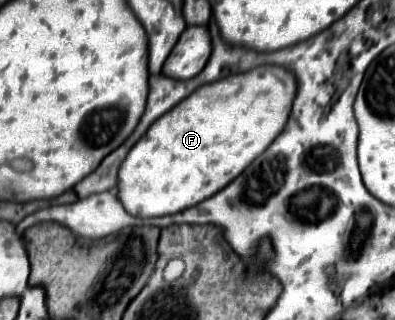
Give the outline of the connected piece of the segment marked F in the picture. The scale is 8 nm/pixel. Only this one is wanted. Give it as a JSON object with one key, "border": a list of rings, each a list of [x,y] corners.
{"border":[[[275,65],[255,67],[247,73],[231,75],[231,79],[219,79],[219,83],[207,83],[207,87],[193,91],[183,103],[159,117],[129,151],[119,169],[117,185],[123,207],[137,217],[163,217],[193,207],[221,191],[283,131],[295,91],[295,75],[287,73],[285,67]]]}

